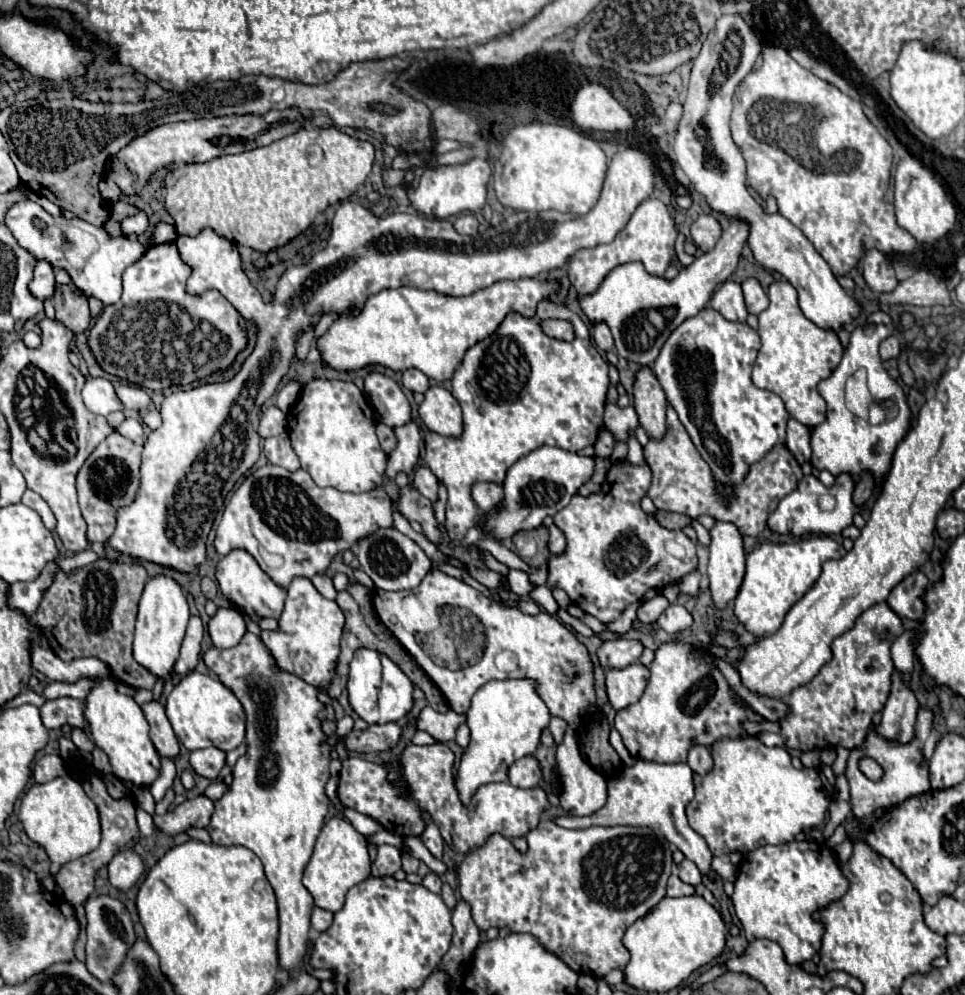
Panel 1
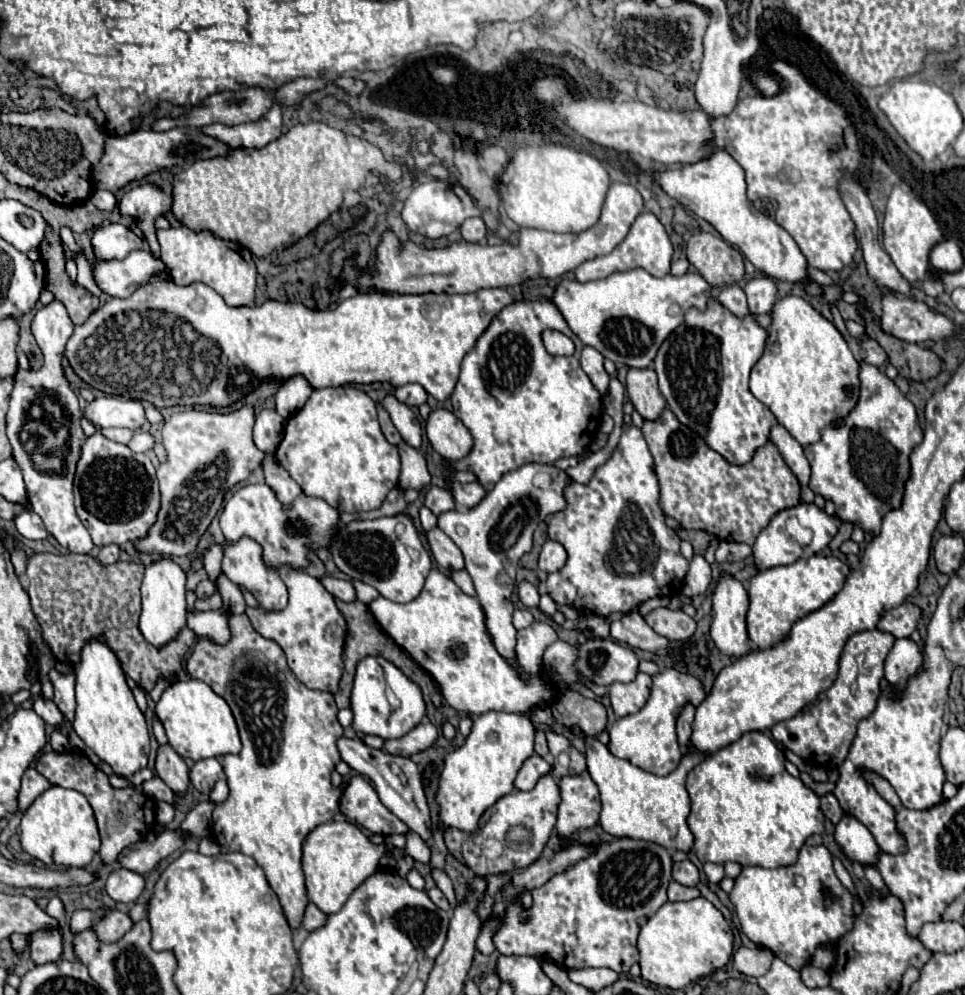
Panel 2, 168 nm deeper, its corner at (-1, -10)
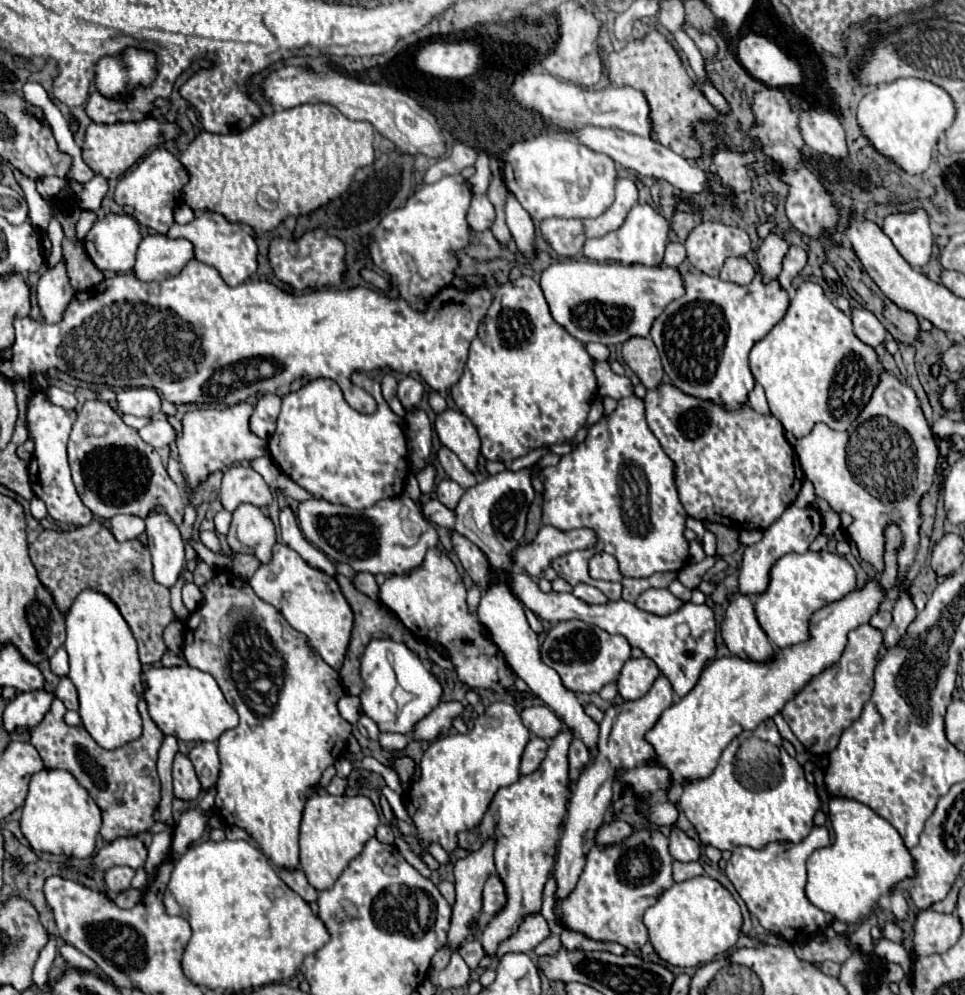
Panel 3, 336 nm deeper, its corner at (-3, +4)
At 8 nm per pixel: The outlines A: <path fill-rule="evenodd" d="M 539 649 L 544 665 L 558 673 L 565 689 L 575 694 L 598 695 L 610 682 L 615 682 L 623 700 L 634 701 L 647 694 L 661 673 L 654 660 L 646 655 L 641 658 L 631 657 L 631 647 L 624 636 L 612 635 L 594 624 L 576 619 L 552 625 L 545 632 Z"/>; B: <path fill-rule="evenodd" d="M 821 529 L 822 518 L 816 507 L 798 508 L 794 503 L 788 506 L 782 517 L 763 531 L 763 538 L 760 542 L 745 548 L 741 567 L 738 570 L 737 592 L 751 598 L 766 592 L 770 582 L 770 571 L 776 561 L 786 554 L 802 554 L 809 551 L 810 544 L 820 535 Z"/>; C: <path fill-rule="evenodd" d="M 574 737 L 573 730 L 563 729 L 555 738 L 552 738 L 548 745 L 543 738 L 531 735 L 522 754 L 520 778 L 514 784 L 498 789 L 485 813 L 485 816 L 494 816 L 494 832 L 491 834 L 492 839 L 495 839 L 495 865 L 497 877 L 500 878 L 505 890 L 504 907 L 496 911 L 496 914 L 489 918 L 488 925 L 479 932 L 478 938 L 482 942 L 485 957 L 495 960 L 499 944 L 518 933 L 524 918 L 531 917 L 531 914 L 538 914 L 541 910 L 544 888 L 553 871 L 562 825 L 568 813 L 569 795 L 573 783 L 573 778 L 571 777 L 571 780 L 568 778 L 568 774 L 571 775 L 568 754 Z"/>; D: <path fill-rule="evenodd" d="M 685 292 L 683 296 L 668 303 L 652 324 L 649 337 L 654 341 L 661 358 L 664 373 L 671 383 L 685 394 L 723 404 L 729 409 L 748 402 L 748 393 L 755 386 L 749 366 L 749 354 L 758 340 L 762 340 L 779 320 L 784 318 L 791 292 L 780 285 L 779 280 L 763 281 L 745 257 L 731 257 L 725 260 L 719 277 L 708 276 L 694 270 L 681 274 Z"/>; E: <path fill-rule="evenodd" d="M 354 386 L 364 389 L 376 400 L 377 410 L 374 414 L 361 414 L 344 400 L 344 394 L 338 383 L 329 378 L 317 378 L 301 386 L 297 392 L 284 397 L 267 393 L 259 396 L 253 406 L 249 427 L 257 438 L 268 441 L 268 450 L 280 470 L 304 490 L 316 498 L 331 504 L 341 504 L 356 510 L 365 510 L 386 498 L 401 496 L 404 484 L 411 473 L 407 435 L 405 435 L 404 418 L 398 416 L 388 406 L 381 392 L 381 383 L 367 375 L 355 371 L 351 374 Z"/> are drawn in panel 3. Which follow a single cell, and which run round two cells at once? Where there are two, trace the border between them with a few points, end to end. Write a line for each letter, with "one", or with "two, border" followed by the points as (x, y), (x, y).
A: two, border (631, 657), (621, 667), (617, 682)
B: one
C: two, border (549, 745), (546, 755), (539, 766), (530, 773), (521, 775)
D: two, border (757, 272), (744, 285), (718, 277)
E: two, border (281, 397), (280, 411), (276, 418), (275, 429), (268, 438), (268, 441)

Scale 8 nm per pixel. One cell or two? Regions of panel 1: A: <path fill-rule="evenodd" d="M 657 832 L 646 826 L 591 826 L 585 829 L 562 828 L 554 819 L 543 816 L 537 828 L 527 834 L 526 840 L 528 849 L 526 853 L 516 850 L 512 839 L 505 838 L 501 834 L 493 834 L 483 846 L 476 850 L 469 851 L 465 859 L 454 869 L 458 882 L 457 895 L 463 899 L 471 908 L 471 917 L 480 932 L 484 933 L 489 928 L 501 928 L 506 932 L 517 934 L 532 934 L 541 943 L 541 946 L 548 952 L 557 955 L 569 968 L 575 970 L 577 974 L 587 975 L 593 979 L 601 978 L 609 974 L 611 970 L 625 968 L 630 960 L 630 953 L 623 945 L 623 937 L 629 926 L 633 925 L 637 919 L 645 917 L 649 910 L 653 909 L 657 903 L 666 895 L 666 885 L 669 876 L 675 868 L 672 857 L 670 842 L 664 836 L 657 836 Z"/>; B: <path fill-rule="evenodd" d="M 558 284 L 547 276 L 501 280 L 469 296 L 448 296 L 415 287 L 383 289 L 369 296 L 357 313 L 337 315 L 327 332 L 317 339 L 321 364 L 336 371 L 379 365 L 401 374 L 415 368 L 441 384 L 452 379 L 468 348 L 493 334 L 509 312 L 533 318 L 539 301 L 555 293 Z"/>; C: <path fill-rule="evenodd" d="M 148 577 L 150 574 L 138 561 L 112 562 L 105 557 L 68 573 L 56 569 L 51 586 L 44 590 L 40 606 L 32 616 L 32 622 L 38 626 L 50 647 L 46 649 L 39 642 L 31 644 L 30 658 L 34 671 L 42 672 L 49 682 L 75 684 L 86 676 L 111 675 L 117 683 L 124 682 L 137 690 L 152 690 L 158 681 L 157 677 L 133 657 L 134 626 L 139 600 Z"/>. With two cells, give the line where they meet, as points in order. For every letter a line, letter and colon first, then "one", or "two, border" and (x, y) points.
A: one
B: one
C: two, border (49, 649), (63, 660), (70, 660), (79, 656), (96, 656), (107, 664), (110, 674)

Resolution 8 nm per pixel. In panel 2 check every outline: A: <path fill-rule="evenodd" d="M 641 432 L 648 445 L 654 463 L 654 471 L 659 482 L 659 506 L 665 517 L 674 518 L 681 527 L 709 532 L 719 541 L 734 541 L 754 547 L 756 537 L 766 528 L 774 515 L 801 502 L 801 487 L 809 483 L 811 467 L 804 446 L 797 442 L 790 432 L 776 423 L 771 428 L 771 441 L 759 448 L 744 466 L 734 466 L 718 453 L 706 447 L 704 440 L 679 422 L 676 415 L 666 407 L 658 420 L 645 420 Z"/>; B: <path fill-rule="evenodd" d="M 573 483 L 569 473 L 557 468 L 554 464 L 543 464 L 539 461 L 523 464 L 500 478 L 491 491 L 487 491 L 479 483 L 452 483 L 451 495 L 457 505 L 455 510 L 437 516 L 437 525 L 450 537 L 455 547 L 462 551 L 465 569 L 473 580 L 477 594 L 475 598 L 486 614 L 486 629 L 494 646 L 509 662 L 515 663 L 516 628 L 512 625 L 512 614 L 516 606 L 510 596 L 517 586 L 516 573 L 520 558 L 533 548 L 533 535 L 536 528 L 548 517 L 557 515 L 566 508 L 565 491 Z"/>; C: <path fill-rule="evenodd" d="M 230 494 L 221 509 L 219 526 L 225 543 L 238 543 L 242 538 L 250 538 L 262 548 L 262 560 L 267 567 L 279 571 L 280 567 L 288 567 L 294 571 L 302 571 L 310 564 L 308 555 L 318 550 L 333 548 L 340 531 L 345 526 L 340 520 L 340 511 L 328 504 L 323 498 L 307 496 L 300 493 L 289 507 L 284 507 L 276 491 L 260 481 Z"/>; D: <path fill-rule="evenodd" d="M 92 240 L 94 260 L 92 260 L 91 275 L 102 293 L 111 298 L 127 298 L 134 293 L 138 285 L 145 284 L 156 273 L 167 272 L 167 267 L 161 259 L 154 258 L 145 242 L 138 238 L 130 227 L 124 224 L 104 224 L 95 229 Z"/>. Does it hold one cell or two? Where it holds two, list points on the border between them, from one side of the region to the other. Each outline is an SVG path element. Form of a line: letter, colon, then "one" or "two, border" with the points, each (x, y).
A: two, border (771, 441), (786, 464), (801, 486)
B: two, border (487, 491), (483, 498), (473, 507), (469, 509), (456, 508)
C: one
D: two, border (144, 247), (133, 249), (119, 259), (94, 257)

